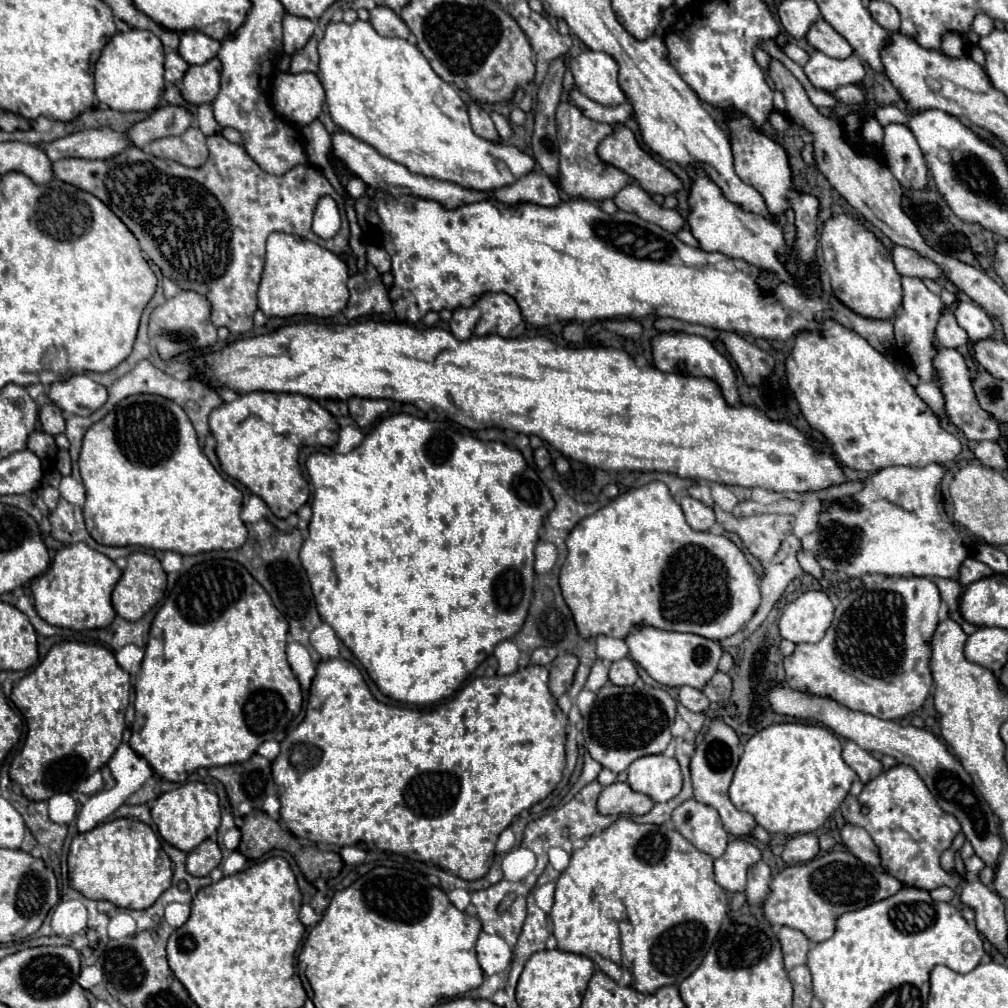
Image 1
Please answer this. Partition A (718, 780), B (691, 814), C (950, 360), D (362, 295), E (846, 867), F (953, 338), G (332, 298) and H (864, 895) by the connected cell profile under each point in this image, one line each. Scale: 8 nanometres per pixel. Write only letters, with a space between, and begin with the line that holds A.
A
B
C
D
E H
F
G

